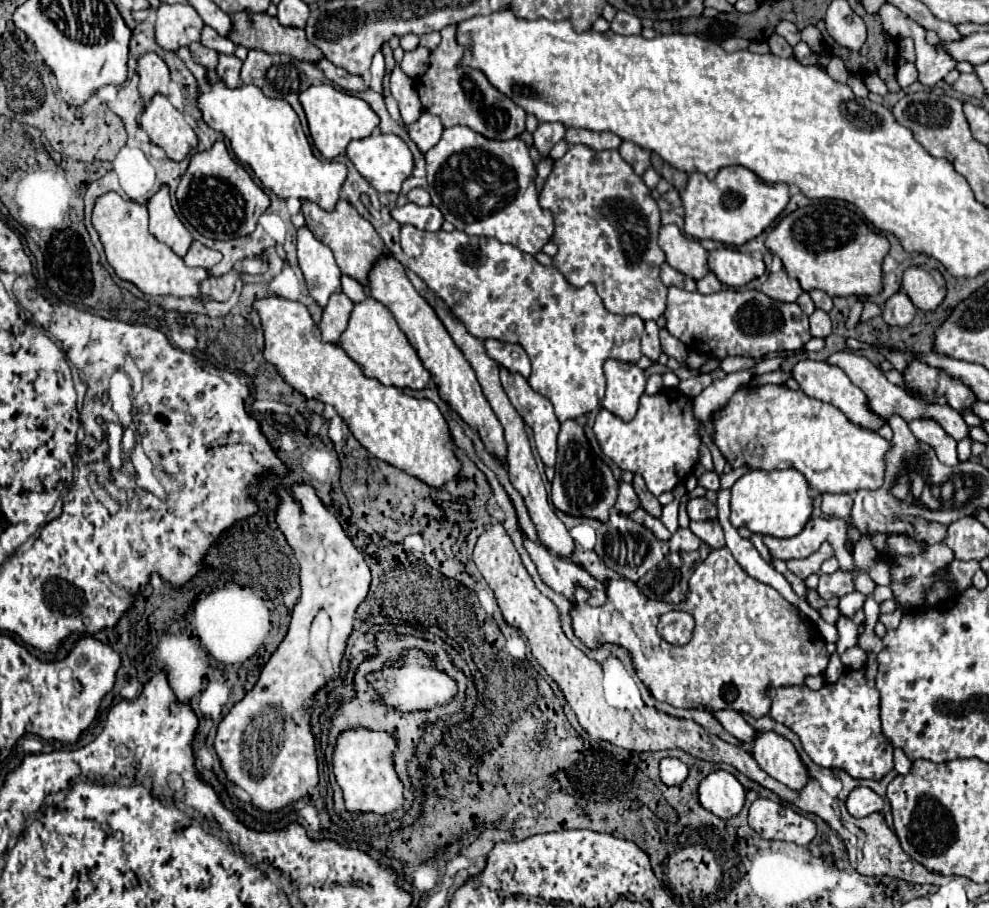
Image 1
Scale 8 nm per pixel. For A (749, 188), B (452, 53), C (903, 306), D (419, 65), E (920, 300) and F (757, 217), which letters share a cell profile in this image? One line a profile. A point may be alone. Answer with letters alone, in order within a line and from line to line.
A F
B
C
D
E

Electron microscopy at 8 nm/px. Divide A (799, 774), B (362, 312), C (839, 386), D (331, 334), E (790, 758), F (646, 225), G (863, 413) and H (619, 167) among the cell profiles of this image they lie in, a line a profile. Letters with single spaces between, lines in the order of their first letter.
A E
B
C G
D
F H

